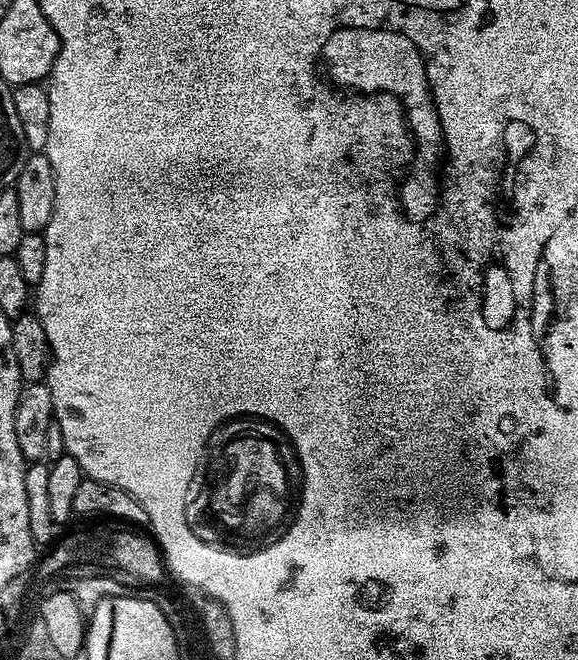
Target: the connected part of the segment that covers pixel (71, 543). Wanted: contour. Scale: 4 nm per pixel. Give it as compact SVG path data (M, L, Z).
M96 522L93 528L80 528L77 532L72 532L69 536L61 535L47 549L48 552L39 561L40 572L44 576L60 576L56 578L110 578L114 582L123 584L128 590L144 590L140 588L152 588L155 584L160 584L166 577L166 565L164 563L164 553L160 550L160 545L156 543L151 535L137 530L123 522Z

